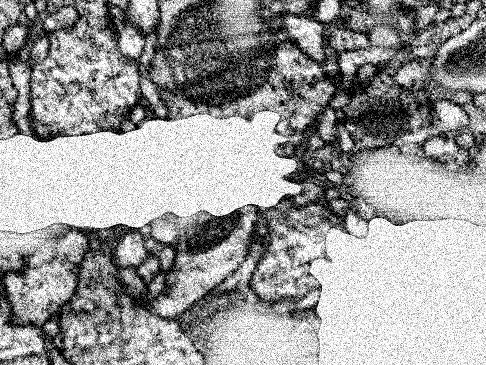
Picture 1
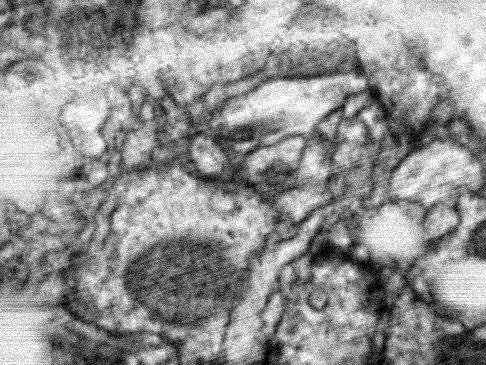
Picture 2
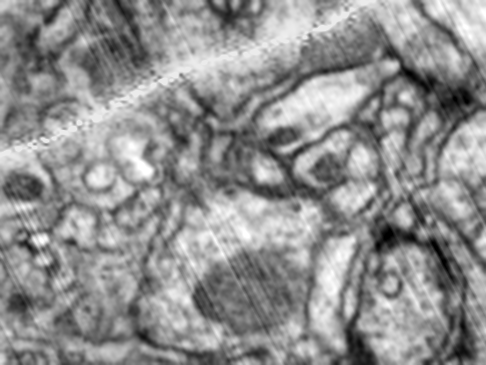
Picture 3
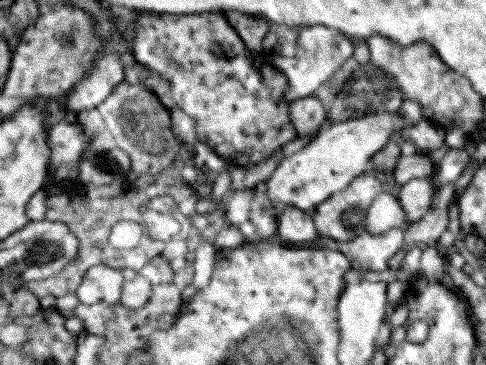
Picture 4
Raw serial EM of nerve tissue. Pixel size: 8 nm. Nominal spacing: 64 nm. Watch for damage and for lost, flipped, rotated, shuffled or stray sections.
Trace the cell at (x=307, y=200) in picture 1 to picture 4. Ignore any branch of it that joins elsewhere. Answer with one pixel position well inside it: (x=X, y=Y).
(x=237, y=212)

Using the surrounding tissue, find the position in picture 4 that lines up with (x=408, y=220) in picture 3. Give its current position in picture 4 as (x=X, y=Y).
(x=434, y=265)

